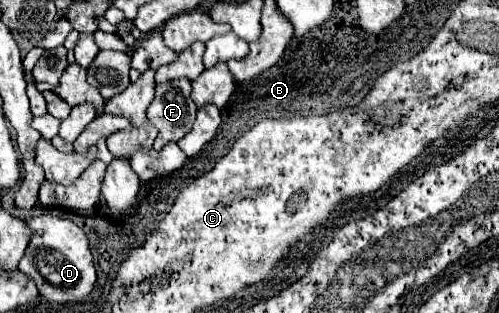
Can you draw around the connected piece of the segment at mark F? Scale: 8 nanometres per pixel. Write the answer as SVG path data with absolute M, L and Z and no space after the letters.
M174 79L162 85L156 85L154 101L148 107L148 119L158 129L158 137L154 141L154 149L162 149L168 141L180 141L196 121L196 105L190 99L190 81L188 79Z

